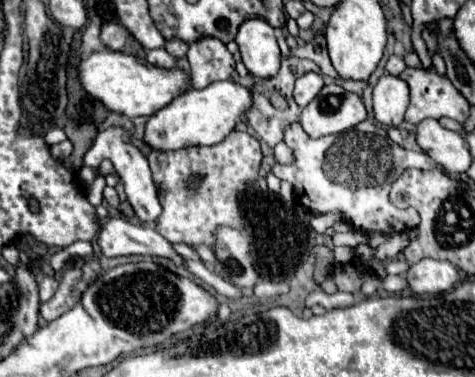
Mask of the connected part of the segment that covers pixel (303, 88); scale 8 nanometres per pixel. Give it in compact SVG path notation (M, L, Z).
M307 72L307 74L303 74L303 76L295 82L295 90L293 90L295 102L297 102L301 108L307 106L307 104L319 94L319 90L323 88L323 84L325 84L325 80L323 80L321 74L317 74L317 72Z

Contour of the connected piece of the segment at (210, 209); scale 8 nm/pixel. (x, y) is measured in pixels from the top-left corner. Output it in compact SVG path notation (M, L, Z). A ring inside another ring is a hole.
M233 130L215 146L189 146L165 152L151 148L147 158L163 206L163 212L155 222L155 228L163 238L169 242L211 246L219 224L233 228L243 226L237 194L257 180L261 164L261 146L257 138Z

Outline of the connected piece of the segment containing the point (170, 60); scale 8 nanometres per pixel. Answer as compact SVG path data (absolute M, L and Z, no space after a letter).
M155 48L147 52L147 62L161 66L161 68L173 68L175 66L175 58L165 50L165 48Z

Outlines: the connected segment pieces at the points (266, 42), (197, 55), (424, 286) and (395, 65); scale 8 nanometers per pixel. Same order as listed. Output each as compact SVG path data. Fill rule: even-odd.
M263 18L245 20L239 26L235 42L239 44L243 64L251 74L259 78L275 76L275 72L279 70L281 52L273 34L273 26L269 26L267 20Z
M203 36L189 44L187 58L191 64L191 86L205 88L211 82L231 78L235 60L225 44L217 38Z
M423 258L413 264L407 272L409 288L417 294L439 294L447 292L459 280L459 270L447 260Z
M393 54L389 60L387 60L387 72L389 74L395 74L395 76L399 76L407 66L405 66L405 62L403 62L403 58L401 56L397 56L397 54Z

